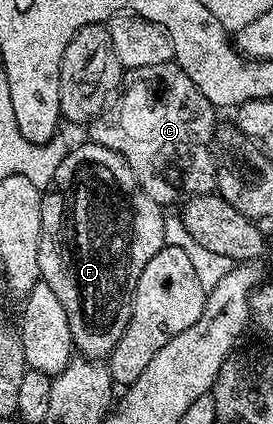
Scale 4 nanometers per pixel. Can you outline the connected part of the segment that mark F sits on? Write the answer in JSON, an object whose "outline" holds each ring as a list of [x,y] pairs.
{"outline":[[[85,141],[81,147],[74,148],[57,165],[56,172],[52,175],[52,188],[49,191],[45,190],[43,196],[42,237],[40,238],[40,248],[38,249],[41,280],[46,285],[50,285],[50,289],[54,289],[58,301],[62,304],[62,309],[66,309],[66,321],[70,321],[70,337],[72,338],[73,348],[83,358],[97,361],[107,360],[109,353],[114,349],[114,345],[118,345],[118,337],[122,337],[122,333],[130,321],[132,295],[136,292],[138,277],[142,277],[142,269],[146,269],[146,261],[150,261],[150,257],[154,257],[154,253],[158,253],[166,245],[163,233],[165,212],[162,210],[161,204],[155,203],[136,183],[136,178],[130,169],[130,165],[126,165],[126,161],[121,155],[91,141]]]}

